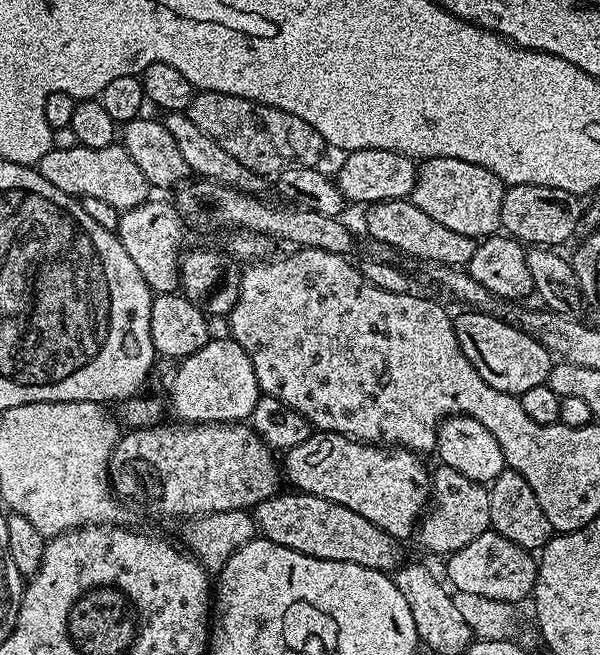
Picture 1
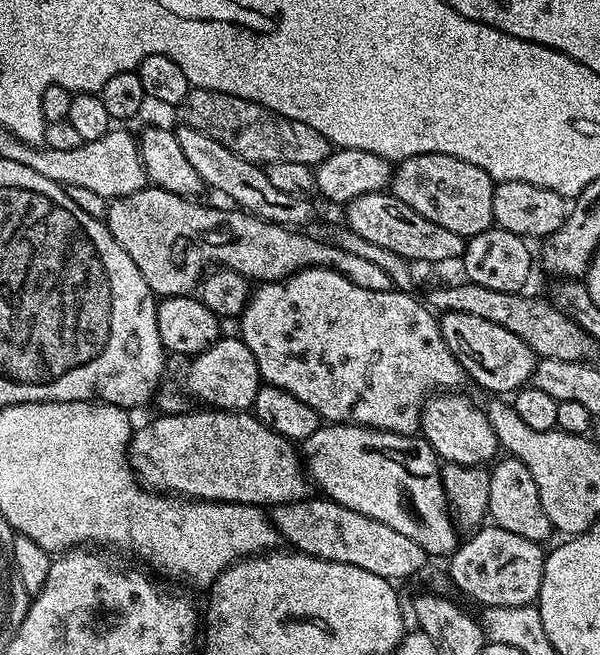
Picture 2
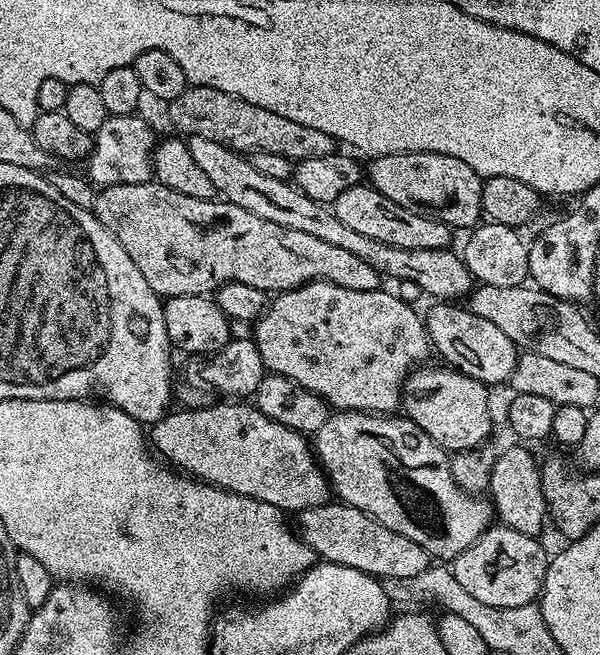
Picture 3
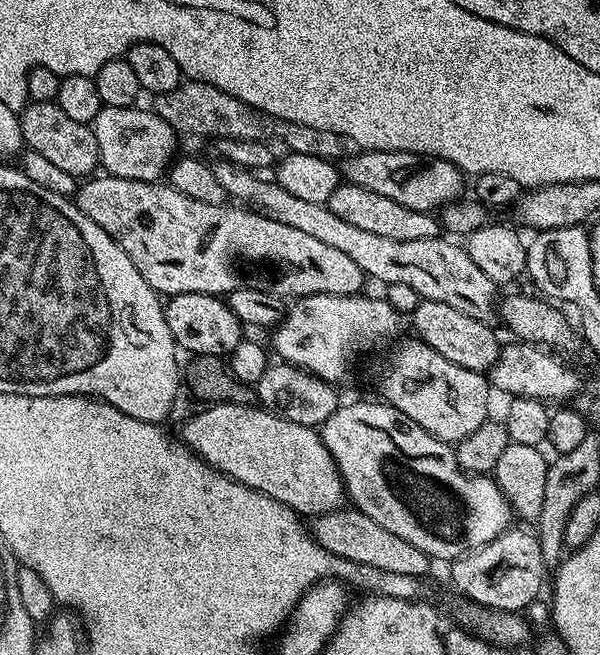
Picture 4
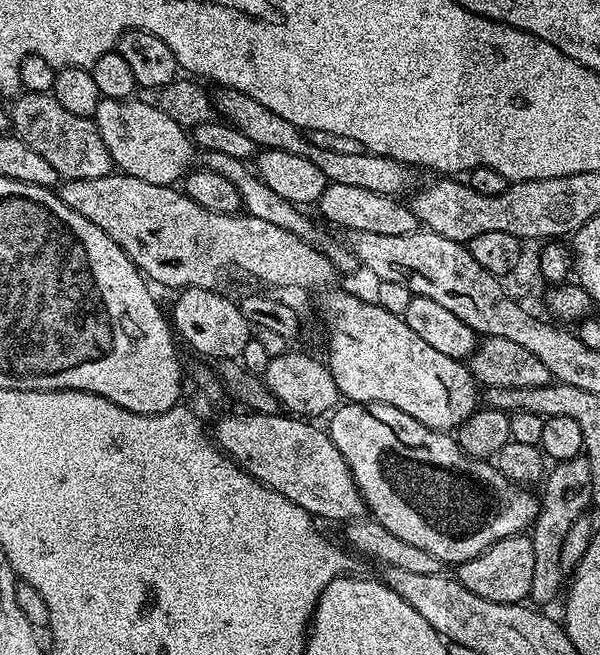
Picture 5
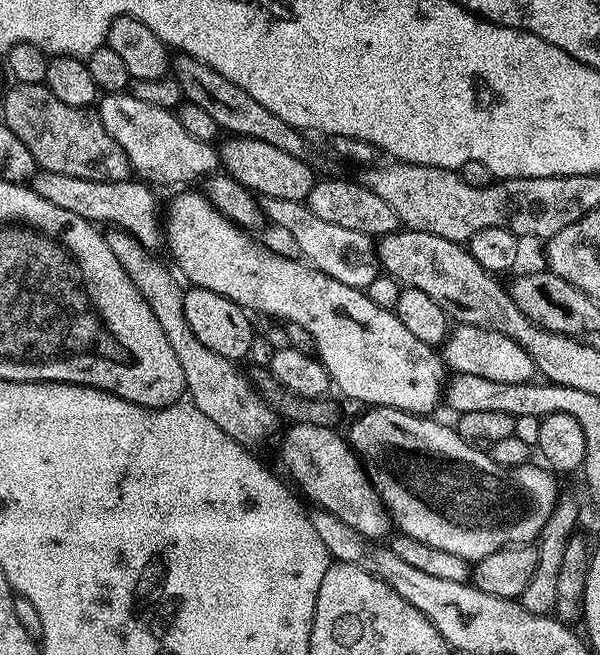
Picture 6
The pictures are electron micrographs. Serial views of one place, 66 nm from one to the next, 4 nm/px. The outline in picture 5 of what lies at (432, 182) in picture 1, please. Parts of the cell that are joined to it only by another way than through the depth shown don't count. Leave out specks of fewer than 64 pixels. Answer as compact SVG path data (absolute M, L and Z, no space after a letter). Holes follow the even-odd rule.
M220 88L217 93L214 96L215 111L219 115L221 112L224 115L221 117L233 128L246 134L246 138L250 138L250 142L254 142L264 150L269 148L282 150L286 154L298 154L302 158L314 162L314 166L318 166L318 170L322 170L322 174L330 184L358 186L362 190L374 190L374 194L386 194L397 198L407 197L413 190L421 187L421 173L413 165L403 164L394 158L374 156L365 151L362 154L338 154L335 150L322 150L311 144L301 129L286 122L286 118L274 114L274 110L266 110L266 106L262 106L262 102L254 102L254 98L233 88Z

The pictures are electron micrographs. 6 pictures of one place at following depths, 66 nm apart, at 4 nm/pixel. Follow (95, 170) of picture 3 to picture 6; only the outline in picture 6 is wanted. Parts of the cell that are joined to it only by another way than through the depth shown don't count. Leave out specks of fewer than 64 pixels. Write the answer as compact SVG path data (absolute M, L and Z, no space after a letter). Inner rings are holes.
M127 91L109 92L99 97L98 117L110 138L125 151L131 171L149 185L188 186L191 180L203 181L217 171L217 149L190 135L175 111L142 102ZM262 196L258 201L265 221L281 228L296 243L297 250L301 252L299 255L311 267L330 278L338 278L338 282L346 282L346 286L361 290L367 290L370 282L374 282L378 274L378 261L373 237L358 230L346 230L346 226L334 226L334 222L322 222L322 218L315 216L302 200Z

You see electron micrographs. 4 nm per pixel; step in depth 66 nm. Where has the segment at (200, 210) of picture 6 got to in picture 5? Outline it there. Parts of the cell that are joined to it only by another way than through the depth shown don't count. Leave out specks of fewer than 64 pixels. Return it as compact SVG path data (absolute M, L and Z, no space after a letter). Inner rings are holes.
M328 290L323 293L320 308L324 311L324 324L328 327L328 369L334 374L341 397L354 404L385 404L410 414L418 422L433 430L455 430L478 407L478 385L472 369L464 360L455 360L434 346L429 346L399 316L382 310L382 306L371 299L351 296L348 292Z

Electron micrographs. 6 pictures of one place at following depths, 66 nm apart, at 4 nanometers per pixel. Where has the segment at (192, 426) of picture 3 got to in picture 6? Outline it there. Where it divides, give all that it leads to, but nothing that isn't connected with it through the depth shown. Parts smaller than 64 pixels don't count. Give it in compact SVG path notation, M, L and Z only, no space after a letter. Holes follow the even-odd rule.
M293 423L285 434L284 441L280 444L280 460L288 471L287 479L295 485L305 497L316 503L317 509L334 514L346 522L346 526L354 526L358 534L362 534L367 540L376 542L382 536L389 535L390 517L384 509L372 484L368 481L368 474L364 471L364 465L360 457L352 450L343 435L340 436L327 423L295 424Z

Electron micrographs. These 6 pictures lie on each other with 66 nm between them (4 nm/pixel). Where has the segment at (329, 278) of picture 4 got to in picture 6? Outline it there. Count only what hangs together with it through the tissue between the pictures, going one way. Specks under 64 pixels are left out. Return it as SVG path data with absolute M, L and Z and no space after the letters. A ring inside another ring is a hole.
M40 170L32 177L30 187L39 196L46 198L46 202L51 202L62 210L70 210L70 214L78 214L78 218L91 220L97 226L112 224L108 226L128 233L143 248L156 250L160 243L165 243L165 233L160 233L160 204L152 193L155 191L139 179L87 181L86 178L74 178L67 174Z

